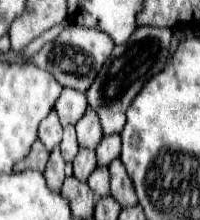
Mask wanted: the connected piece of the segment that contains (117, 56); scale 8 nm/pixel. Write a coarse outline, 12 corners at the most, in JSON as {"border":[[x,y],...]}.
{"border":[[138,27],[86,91],[102,133],[124,129],[166,67],[172,31]]}

